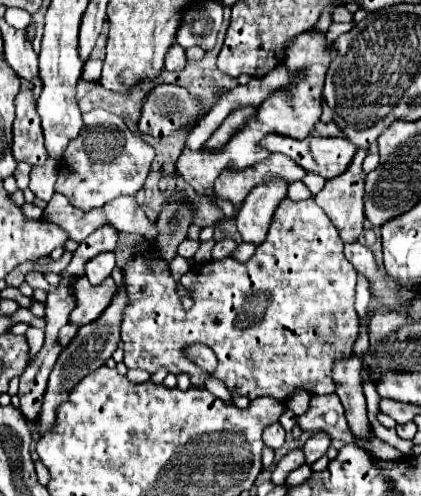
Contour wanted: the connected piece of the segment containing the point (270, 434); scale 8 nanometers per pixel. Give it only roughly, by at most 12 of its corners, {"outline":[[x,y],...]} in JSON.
{"outline":[[280,423],[268,425],[264,443],[272,449],[284,443],[286,431]]}

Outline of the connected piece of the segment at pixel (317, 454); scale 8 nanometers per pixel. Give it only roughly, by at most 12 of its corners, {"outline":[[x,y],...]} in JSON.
{"outline":[[314,433],[302,447],[306,465],[326,455],[328,433]]}

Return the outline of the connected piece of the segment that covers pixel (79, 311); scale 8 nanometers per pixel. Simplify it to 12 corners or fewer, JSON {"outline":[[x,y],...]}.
{"outline":[[86,275],[74,277],[76,307],[68,323],[82,327],[110,305],[116,283],[100,285]]}

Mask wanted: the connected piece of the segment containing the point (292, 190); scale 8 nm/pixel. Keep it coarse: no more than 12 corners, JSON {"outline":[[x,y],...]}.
{"outline":[[290,183],[288,197],[292,201],[304,201],[312,193],[302,183]]}

